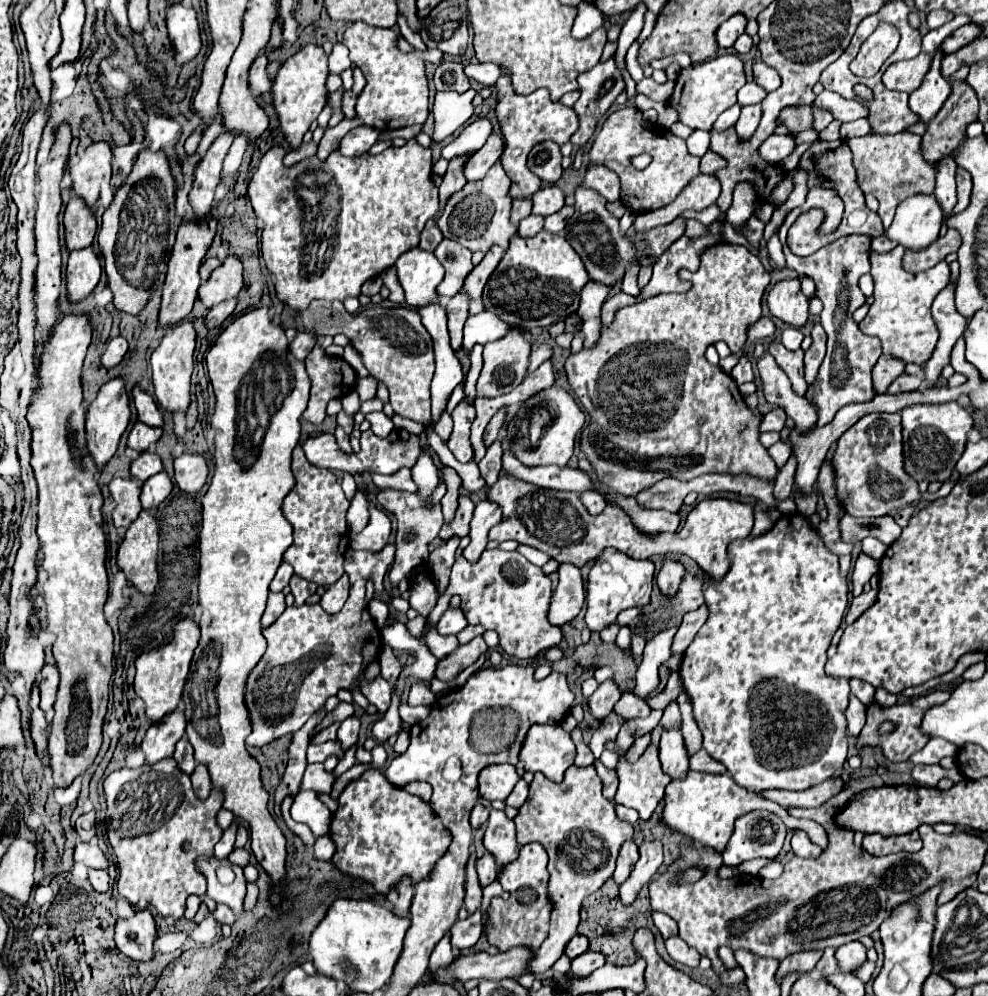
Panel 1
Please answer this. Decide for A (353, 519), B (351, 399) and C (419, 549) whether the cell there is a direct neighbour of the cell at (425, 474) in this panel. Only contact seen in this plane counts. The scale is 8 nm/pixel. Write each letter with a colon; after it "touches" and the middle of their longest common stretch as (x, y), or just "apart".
A: apart
B: apart
C: touches (430, 498)

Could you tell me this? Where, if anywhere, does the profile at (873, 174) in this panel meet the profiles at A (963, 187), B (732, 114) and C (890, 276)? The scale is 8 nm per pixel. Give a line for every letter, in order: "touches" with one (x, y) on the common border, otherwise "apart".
A: apart
B: apart
C: apart

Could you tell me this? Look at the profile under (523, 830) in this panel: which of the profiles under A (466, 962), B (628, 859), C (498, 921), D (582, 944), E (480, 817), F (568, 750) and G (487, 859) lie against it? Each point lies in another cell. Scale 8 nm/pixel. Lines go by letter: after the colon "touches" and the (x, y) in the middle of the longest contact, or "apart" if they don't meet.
A: touches (528, 961)
B: touches (618, 855)
C: touches (546, 887)
D: touches (568, 942)
E: apart
F: touches (551, 779)
G: apart

